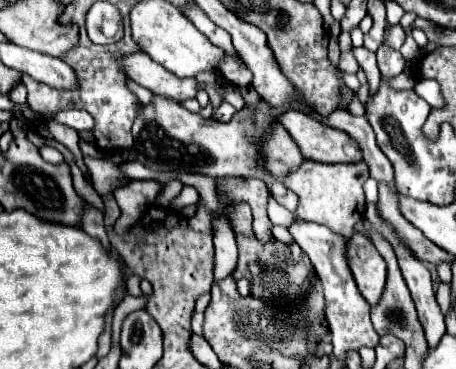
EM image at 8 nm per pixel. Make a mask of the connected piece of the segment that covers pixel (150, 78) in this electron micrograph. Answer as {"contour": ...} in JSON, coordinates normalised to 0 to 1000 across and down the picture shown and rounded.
{"contour":[[[311,138],[268,149],[254,165],[281,214],[298,220],[303,230],[329,241],[342,257],[368,257],[373,268],[404,279],[408,268],[430,263],[430,252],[434,252],[430,214],[395,214],[395,209],[368,198],[351,171],[333,165]]]}

